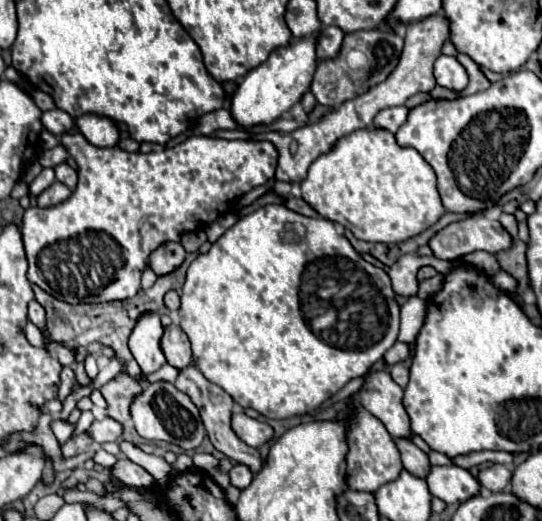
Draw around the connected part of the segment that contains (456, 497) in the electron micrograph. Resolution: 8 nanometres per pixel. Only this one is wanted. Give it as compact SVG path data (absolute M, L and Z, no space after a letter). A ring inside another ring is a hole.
M433 466L427 478L433 496L445 500L447 504L465 502L481 494L481 484L469 470L459 466Z

